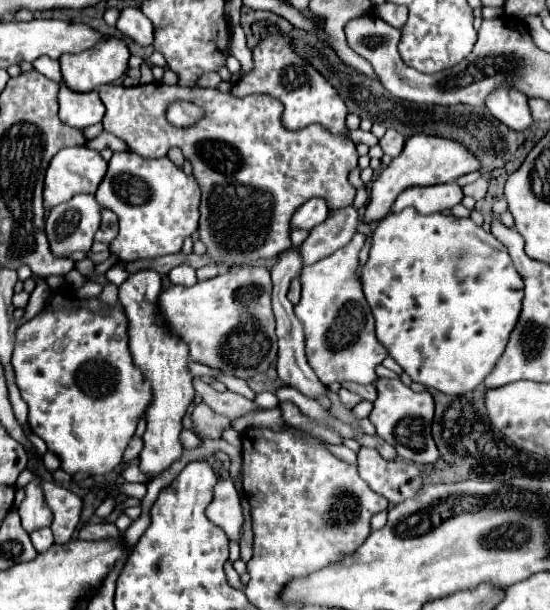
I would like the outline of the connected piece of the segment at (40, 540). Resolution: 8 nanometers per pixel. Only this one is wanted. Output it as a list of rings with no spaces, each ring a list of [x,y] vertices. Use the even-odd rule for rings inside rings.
[[[50,527],[40,529],[40,531],[32,531],[32,533],[30,533],[30,539],[32,539],[32,545],[34,545],[34,549],[36,549],[38,553],[48,551],[48,547],[54,543],[54,537],[52,537]]]

